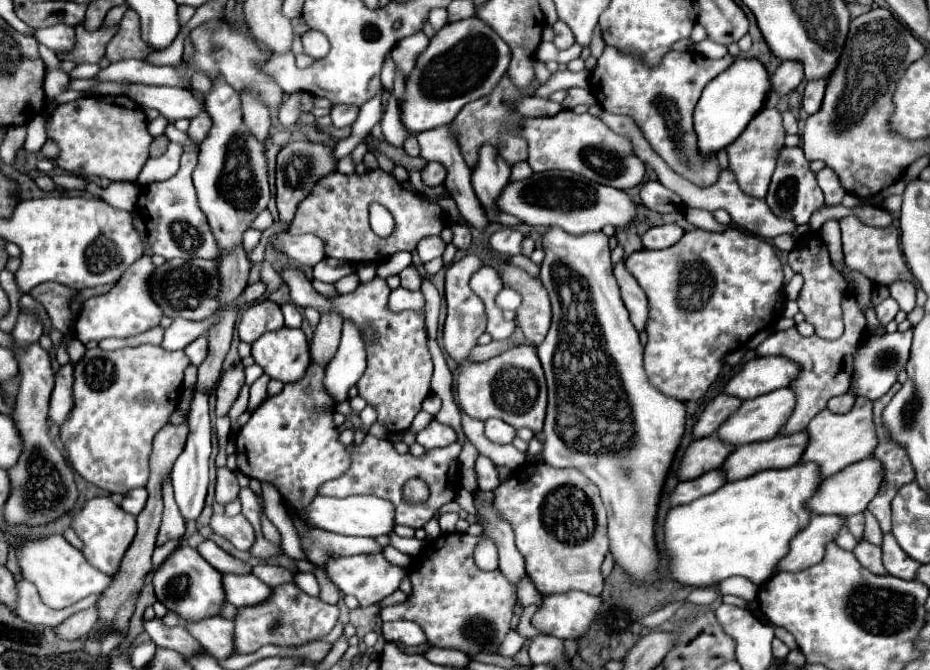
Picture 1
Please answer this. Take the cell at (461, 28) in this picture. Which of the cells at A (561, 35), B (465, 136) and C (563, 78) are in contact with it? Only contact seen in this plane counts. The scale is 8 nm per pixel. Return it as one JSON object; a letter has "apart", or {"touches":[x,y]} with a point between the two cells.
{"A":"apart","B":{"touches":[479,98]},"C":"apart"}

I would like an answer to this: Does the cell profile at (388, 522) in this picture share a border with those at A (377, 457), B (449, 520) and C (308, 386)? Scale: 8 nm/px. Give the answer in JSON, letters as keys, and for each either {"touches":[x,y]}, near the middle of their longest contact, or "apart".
{"A":{"touches":[365,494]},"B":"apart","C":{"touches":[305,512]}}

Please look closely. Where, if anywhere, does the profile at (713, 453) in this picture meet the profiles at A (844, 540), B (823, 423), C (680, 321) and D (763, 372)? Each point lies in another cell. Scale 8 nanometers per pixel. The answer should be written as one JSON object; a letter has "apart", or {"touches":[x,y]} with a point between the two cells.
{"A":"apart","B":"apart","C":"apart","D":"apart"}

